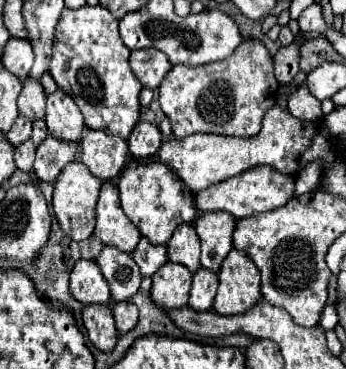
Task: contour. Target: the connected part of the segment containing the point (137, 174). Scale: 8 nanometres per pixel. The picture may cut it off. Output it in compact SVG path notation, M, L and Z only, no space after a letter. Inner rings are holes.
M147 161L139 163L137 167L127 167L117 187L121 193L121 207L125 215L137 225L141 235L155 245L167 243L177 225L195 219L195 205L191 201L191 191L169 167L165 167L159 161Z

